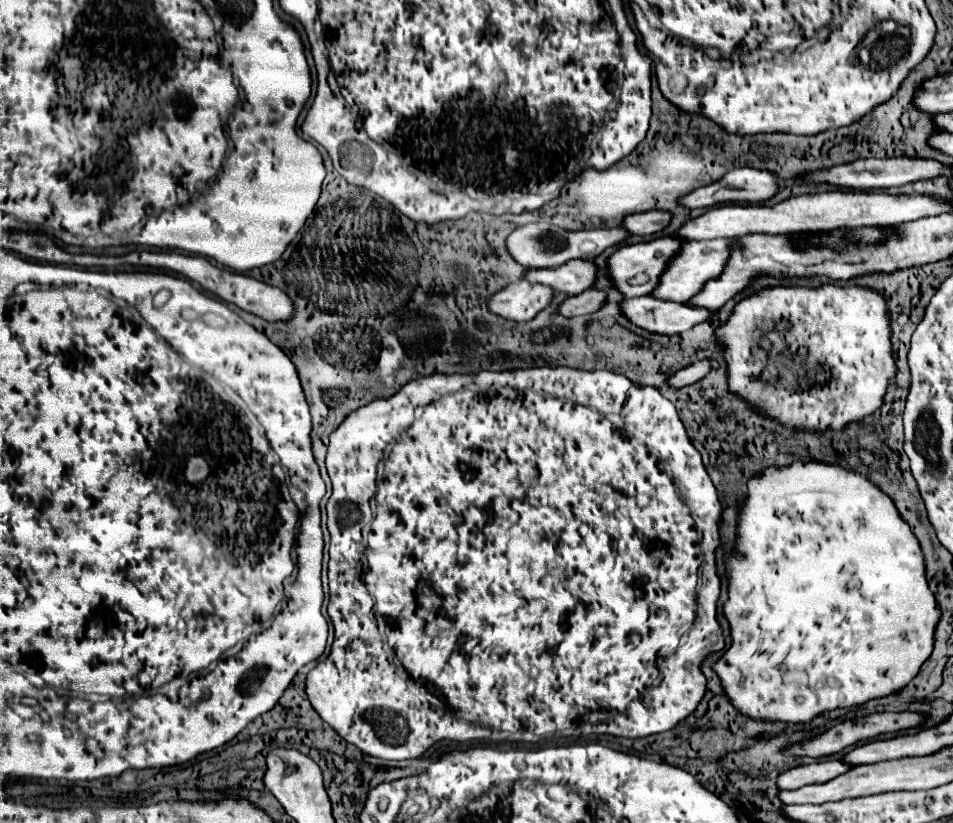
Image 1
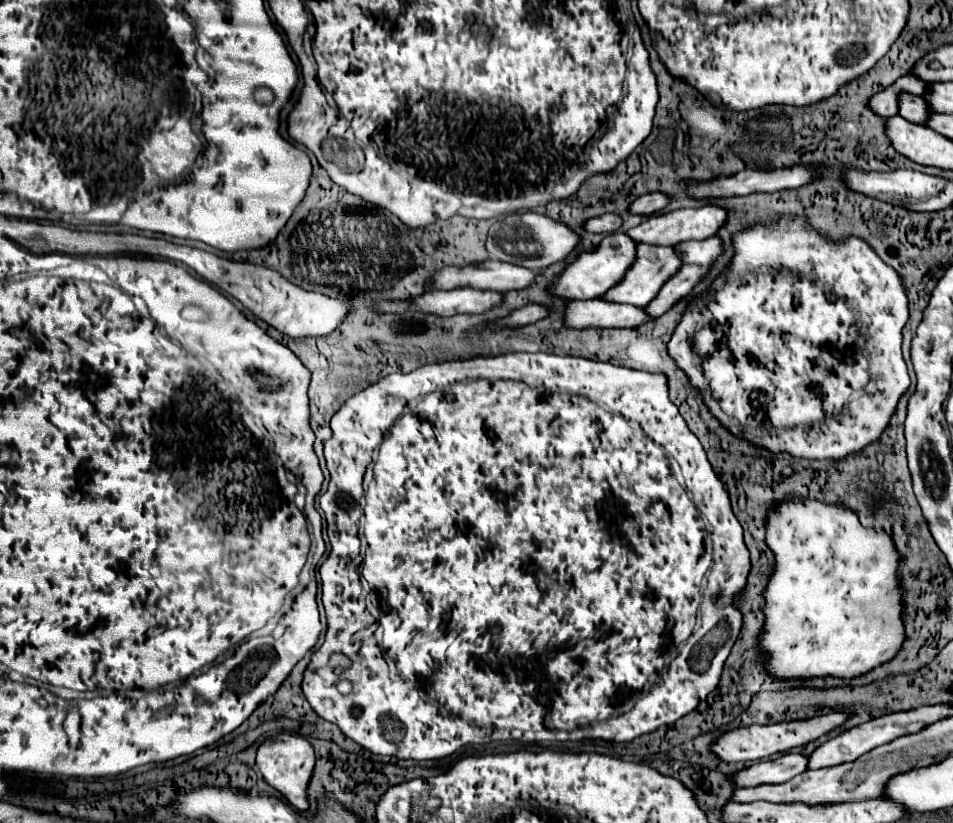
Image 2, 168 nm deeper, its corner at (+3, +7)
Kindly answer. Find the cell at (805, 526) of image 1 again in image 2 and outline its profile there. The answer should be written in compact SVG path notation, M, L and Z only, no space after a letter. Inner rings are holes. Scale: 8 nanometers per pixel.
M803 500L803 502L795 502L795 504L781 504L777 510L769 512L767 518L767 546L773 550L775 554L775 570L773 576L769 580L767 592L765 592L765 600L767 604L763 606L765 612L765 626L763 626L763 634L761 634L761 650L765 650L769 654L769 664L767 670L771 676L775 678L809 678L809 676L841 676L841 678L853 678L853 676L861 676L873 668L877 668L879 664L891 660L899 648L901 642L905 640L905 630L903 630L903 602L901 602L901 588L899 588L899 580L897 580L897 564L899 564L899 554L893 548L893 540L891 536L879 528L879 526L861 526L857 520L857 514L845 506L829 506L817 500Z

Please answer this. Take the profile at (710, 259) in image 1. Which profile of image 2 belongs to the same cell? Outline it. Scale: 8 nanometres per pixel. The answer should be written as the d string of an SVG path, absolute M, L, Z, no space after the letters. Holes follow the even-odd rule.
M637 244L637 264L629 268L625 280L617 284L617 288L609 288L601 300L609 300L615 304L633 304L647 306L659 292L659 286L675 274L681 266L673 248Z

